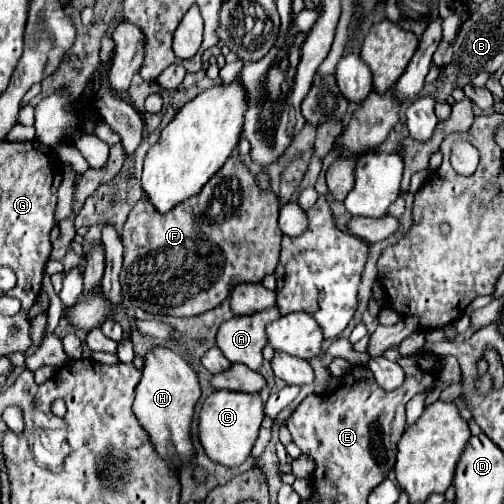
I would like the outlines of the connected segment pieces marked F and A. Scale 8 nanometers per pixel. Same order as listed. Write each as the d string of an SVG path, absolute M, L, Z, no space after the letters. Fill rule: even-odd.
M231 156L197 196L177 204L167 214L159 214L149 200L139 200L121 232L125 246L121 268L123 296L129 298L133 306L163 316L197 316L213 310L237 284L261 282L267 274L275 274L283 236L279 234L277 218L279 198L273 190L261 190L257 186L255 176L239 156Z
M271 306L263 312L227 320L217 330L217 348L231 364L245 364L251 370L259 370L263 364L261 350L267 344L265 328L277 318L281 318L279 306Z

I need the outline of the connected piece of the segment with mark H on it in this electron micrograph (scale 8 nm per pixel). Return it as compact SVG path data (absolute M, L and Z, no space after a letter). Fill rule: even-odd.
M165 346L149 348L149 352L145 354L143 376L135 390L133 410L139 422L143 424L143 428L147 430L147 434L151 436L151 442L161 458L175 464L183 464L187 458L191 458L193 444L189 432L191 432L193 410L199 396L201 390L199 390L197 374L181 354Z

